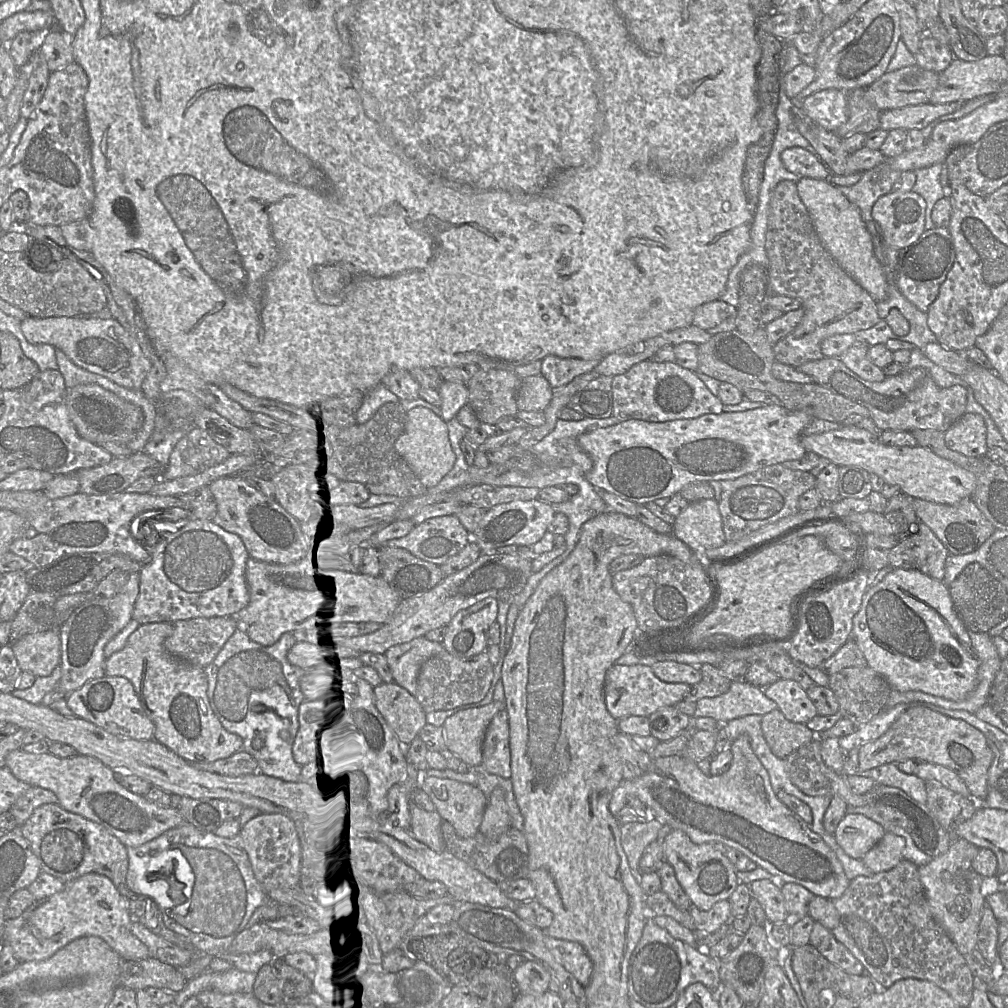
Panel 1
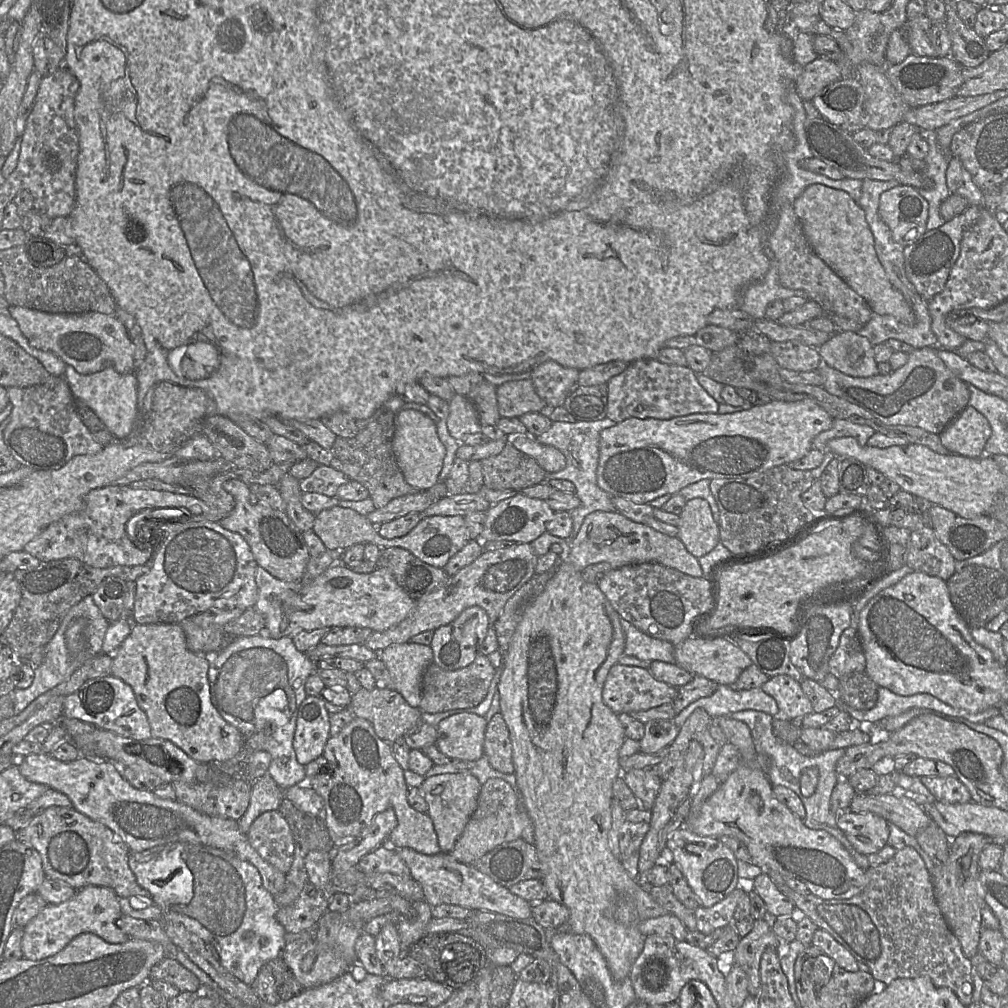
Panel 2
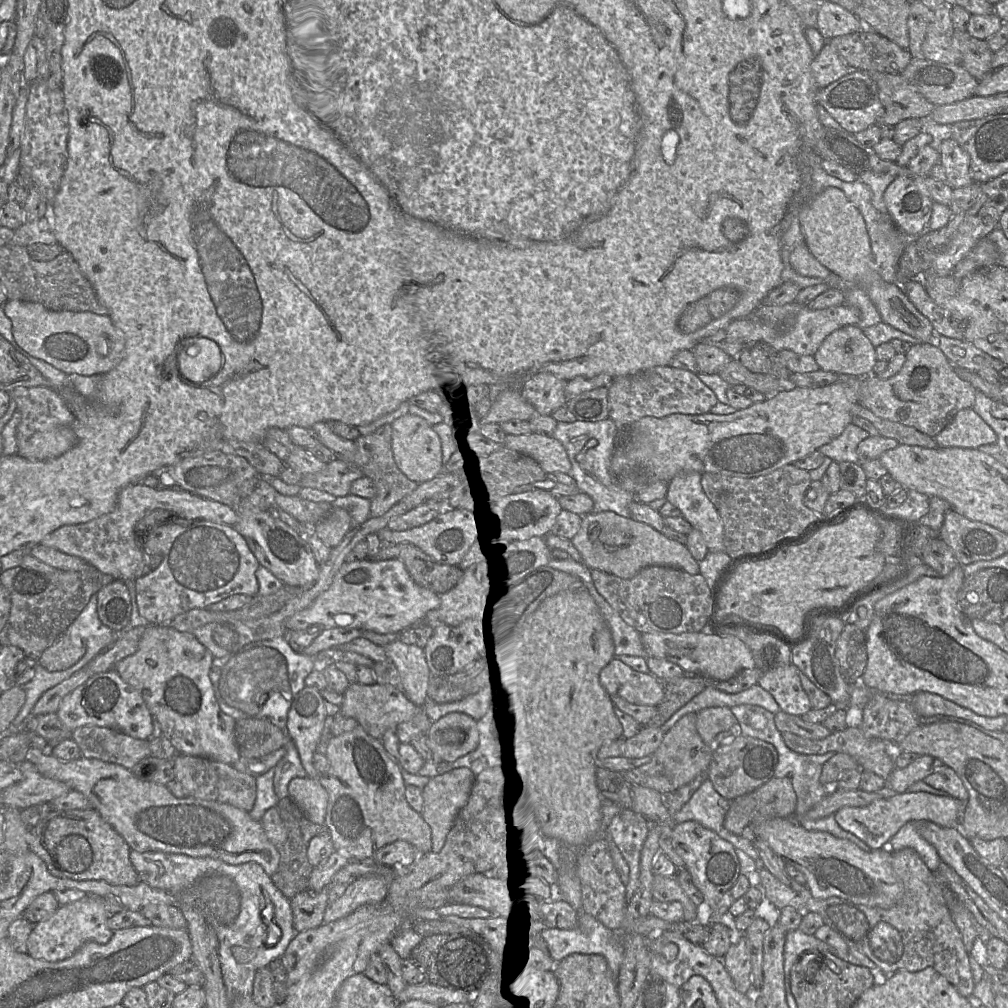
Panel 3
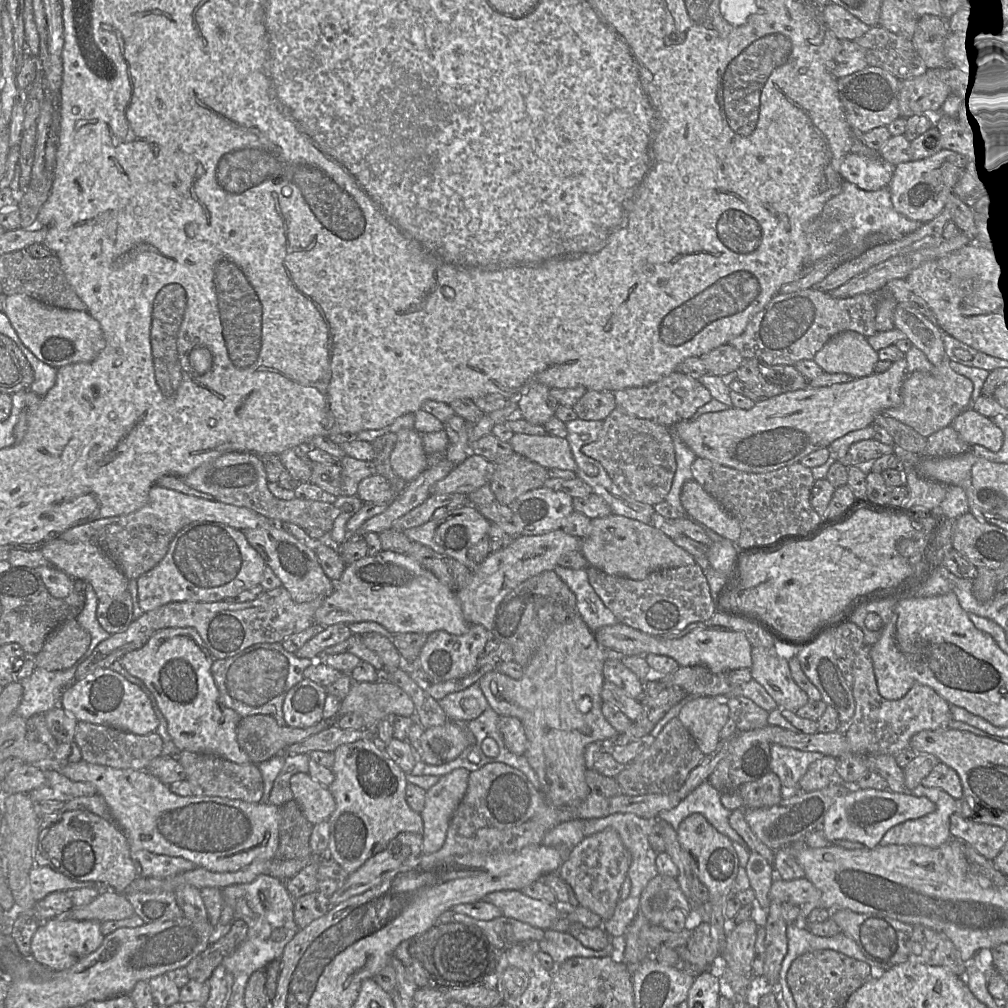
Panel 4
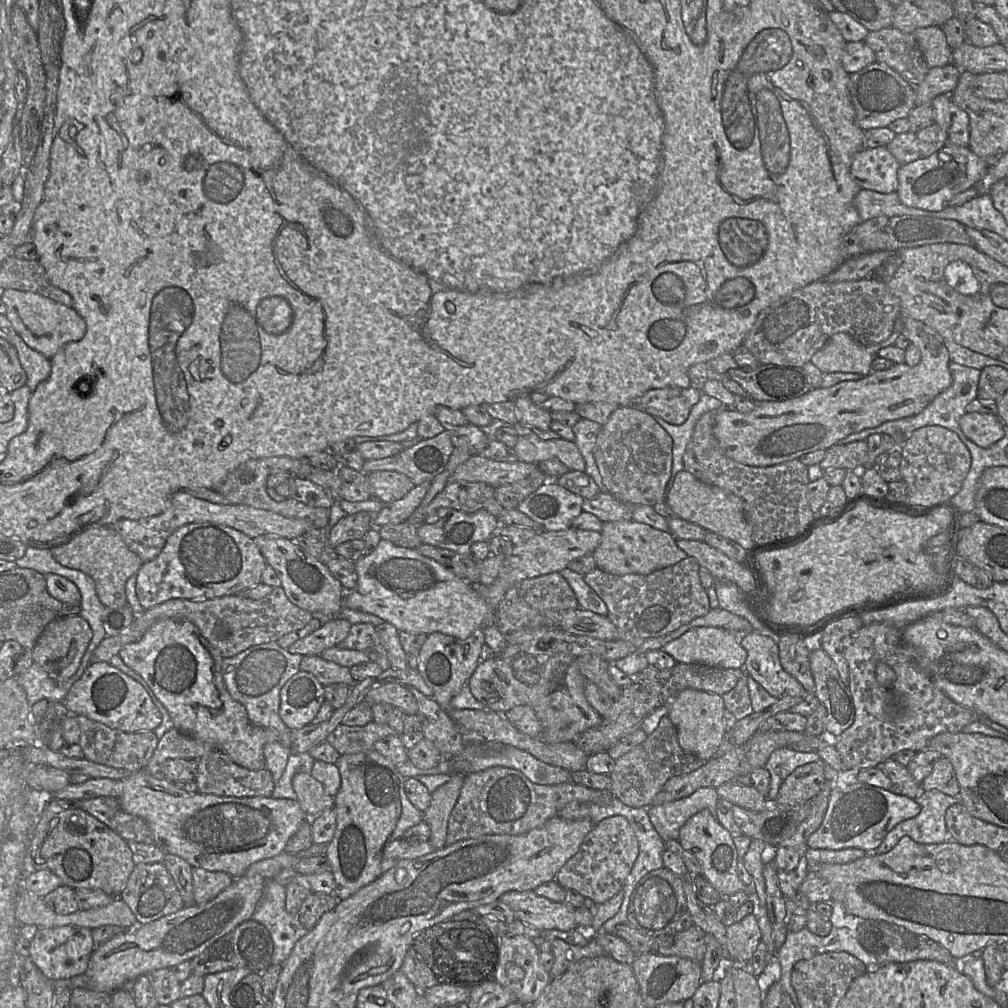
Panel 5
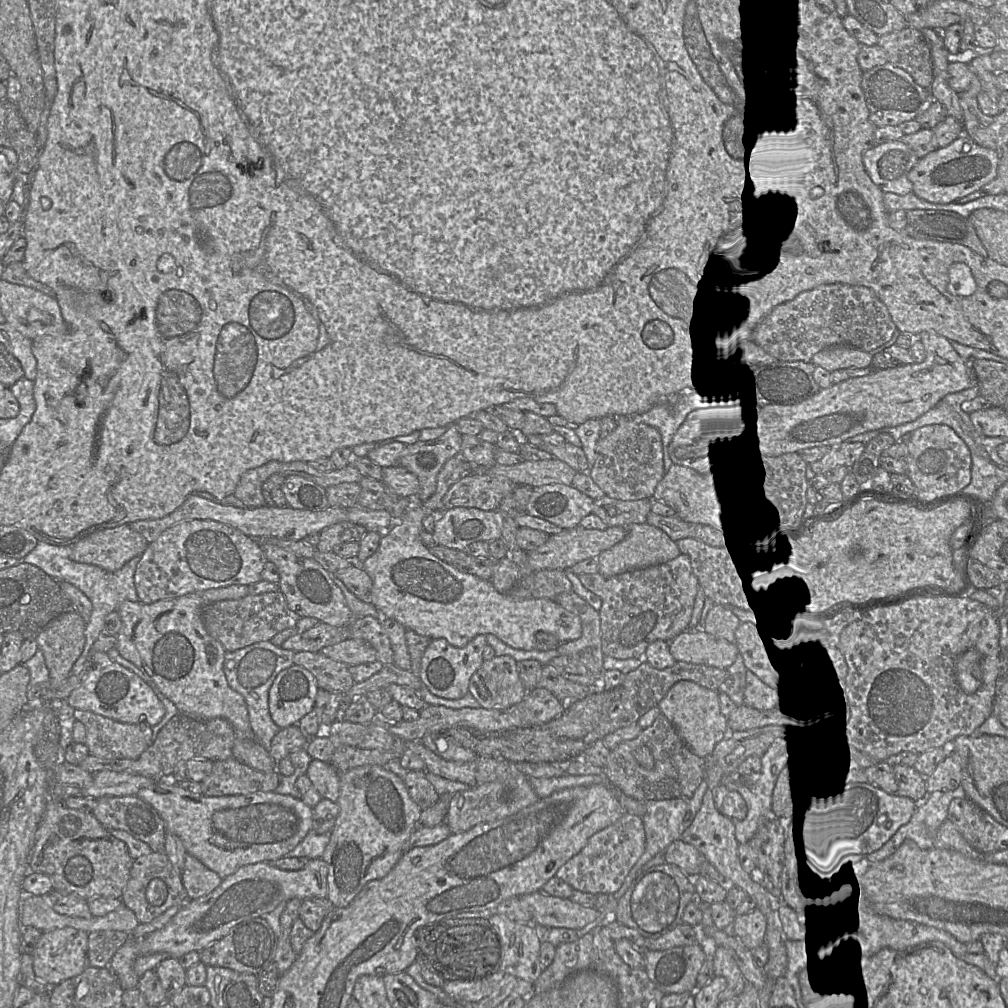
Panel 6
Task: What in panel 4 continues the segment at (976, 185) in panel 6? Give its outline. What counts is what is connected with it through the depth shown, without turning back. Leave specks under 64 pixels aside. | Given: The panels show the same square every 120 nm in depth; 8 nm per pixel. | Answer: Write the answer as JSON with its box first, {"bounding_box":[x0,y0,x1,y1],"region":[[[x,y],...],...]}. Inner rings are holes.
{"bounding_box":[888,148,967,223],"region":[[[944,148],[930,157],[897,164],[888,186],[894,209],[920,223],[932,220],[944,208],[948,195],[965,168],[967,163],[959,154]]]}

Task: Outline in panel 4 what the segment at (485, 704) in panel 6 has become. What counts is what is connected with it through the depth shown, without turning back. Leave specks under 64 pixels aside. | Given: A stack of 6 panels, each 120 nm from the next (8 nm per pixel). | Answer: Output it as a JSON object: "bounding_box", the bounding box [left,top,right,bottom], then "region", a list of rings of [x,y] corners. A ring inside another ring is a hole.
{"bounding_box":[478,614,618,806],"region":[[[577,614],[546,636],[524,667],[524,674],[520,679],[492,670],[478,680],[489,706],[499,716],[516,717],[522,722],[527,738],[524,755],[537,774],[541,792],[554,806],[577,805],[588,797],[591,789],[585,779],[585,748],[591,742],[612,741],[618,735],[602,713],[601,692],[605,662],[602,647],[598,644],[594,633]]]}

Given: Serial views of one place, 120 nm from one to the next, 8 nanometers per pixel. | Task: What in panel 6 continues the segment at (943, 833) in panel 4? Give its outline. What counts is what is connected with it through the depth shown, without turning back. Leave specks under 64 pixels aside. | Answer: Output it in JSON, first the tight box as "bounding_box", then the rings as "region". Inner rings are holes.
{"bounding_box":[863,785,966,862],"region":[[[961,785],[954,790],[927,793],[924,799],[916,804],[910,820],[902,825],[881,848],[863,852],[866,854],[867,862],[887,858],[906,839],[913,840],[921,849],[932,848],[937,830],[947,819],[949,803],[954,798],[963,797],[966,797],[966,794]]]}

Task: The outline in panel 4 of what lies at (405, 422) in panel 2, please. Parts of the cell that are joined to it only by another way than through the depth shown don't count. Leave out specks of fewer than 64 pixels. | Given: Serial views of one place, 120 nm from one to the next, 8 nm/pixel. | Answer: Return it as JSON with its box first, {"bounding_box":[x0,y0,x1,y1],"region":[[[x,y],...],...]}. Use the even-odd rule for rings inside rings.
{"bounding_box":[390,429,428,482],"region":[[[401,429],[390,455],[394,472],[405,482],[415,480],[428,467],[421,435],[415,429]]]}

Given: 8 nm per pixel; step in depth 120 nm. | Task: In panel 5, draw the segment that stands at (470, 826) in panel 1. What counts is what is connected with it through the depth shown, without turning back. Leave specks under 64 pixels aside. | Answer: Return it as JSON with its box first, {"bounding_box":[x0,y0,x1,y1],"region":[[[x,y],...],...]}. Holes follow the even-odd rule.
{"bounding_box":[423,773,465,849],"region":[[[453,773],[451,780],[431,793],[431,802],[423,811],[423,820],[429,825],[429,840],[435,849],[446,845],[450,814],[458,800],[465,774]]]}

